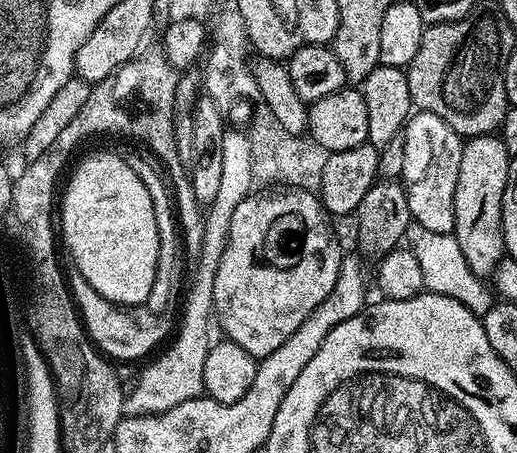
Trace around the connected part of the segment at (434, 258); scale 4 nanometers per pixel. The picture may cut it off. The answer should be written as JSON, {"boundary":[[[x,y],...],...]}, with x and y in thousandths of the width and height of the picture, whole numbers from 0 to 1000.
{"boundary":[[[795,499],[785,521],[793,539],[793,552],[801,567],[809,567],[809,587],[816,592],[816,620],[822,636],[838,651],[861,651],[909,682],[909,691],[934,698],[948,691],[956,667],[956,642],[944,634],[934,614],[901,585],[901,567],[894,567],[894,550],[886,550],[886,532],[880,517],[832,514],[832,506],[816,506],[809,499]]]}

